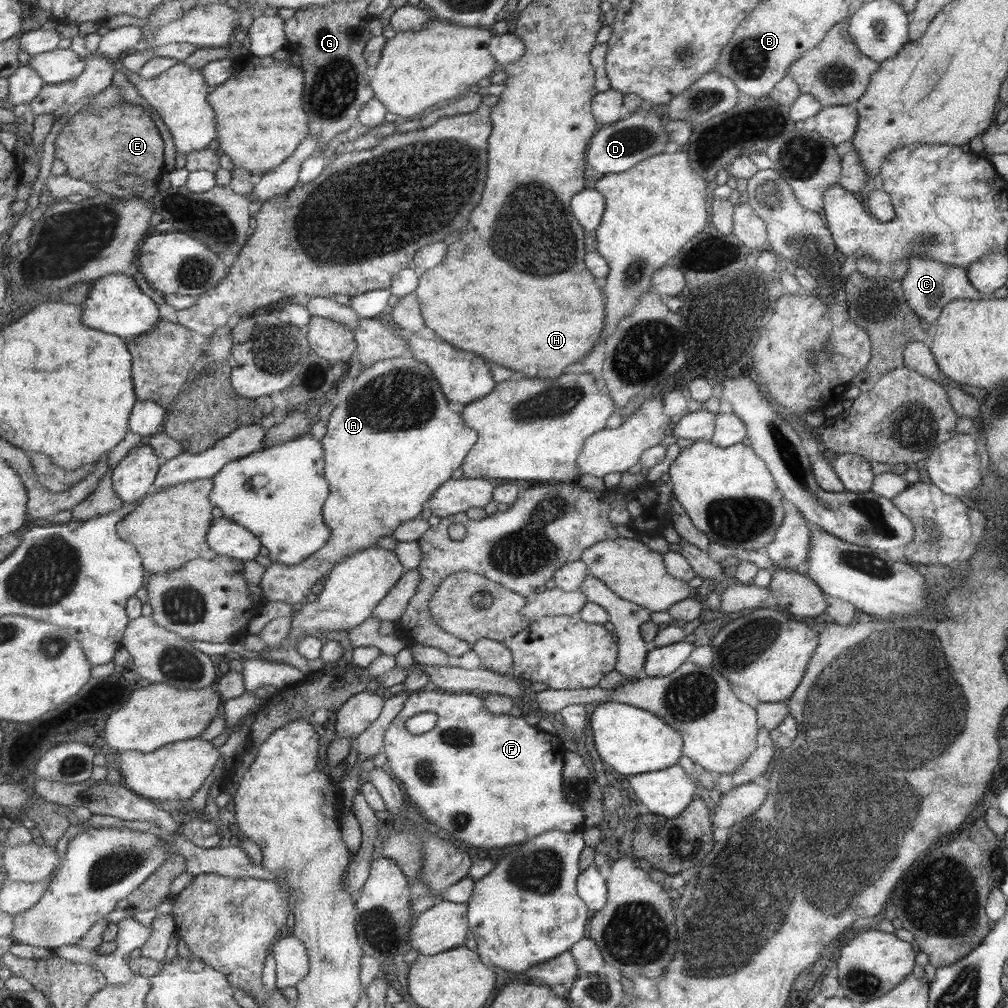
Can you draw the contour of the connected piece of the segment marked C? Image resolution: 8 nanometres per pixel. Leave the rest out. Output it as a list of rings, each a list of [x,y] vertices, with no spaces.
[[[911,256],[908,259],[908,269],[902,283],[906,302],[909,303],[910,309],[914,311],[915,316],[921,322],[929,325],[929,330],[934,326],[935,321],[941,315],[942,308],[948,302],[959,300],[960,298],[980,299],[978,290],[975,290],[970,285],[965,268],[949,266],[929,258]]]

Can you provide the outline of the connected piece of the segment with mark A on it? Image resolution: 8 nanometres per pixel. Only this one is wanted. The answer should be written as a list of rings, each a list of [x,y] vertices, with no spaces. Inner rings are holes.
[[[411,353],[399,358],[376,362],[371,368],[362,370],[354,380],[353,389],[347,396],[347,400],[335,406],[328,421],[328,429],[321,439],[321,442],[323,442],[323,450],[325,450],[325,474],[327,480],[330,482],[330,498],[327,499],[327,504],[324,504],[323,516],[327,518],[327,526],[331,529],[331,536],[322,550],[319,550],[318,553],[313,554],[313,556],[307,558],[304,562],[295,564],[295,566],[285,566],[283,563],[273,563],[270,567],[267,567],[266,571],[263,573],[260,584],[263,595],[267,600],[275,602],[280,600],[296,608],[303,605],[306,602],[307,594],[311,592],[313,584],[319,582],[319,578],[323,578],[323,576],[327,578],[330,572],[348,557],[360,551],[379,546],[378,542],[382,540],[384,536],[394,536],[395,531],[401,525],[406,524],[406,522],[411,522],[421,516],[421,510],[429,504],[433,495],[437,493],[437,490],[451,480],[453,472],[455,472],[457,468],[462,468],[463,463],[466,462],[467,456],[479,441],[479,432],[467,427],[467,423],[465,423],[465,419],[463,419],[461,412],[457,413],[449,410],[449,401],[438,379],[435,378],[434,372],[429,368],[429,365],[419,362]]]

